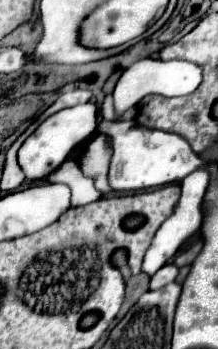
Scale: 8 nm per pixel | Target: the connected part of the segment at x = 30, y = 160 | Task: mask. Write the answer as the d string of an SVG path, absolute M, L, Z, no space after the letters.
M83 103L69 109L61 109L59 113L47 117L33 135L25 139L25 143L19 149L19 167L23 169L25 177L29 181L45 179L49 173L53 173L67 155L83 141L87 141L97 131L97 105L95 103Z

